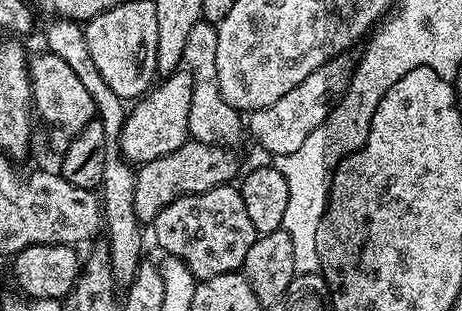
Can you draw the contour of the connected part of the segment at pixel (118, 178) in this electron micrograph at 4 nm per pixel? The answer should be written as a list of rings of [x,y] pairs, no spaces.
[[[63,18],[53,19],[53,24],[48,28],[47,51],[52,52],[74,74],[78,74],[82,86],[86,86],[90,98],[94,98],[96,107],[96,119],[102,122],[102,130],[106,130],[106,162],[102,170],[102,182],[98,189],[102,197],[102,207],[104,210],[103,227],[106,229],[106,243],[108,245],[108,261],[112,267],[112,274],[117,285],[127,286],[131,284],[138,266],[142,262],[140,256],[144,252],[144,236],[140,233],[142,221],[134,214],[134,182],[136,181],[136,168],[125,160],[120,152],[120,131],[124,125],[126,115],[126,101],[110,86],[106,86],[102,74],[98,74],[98,66],[94,66],[94,58],[90,58],[90,50],[86,46],[83,27],[75,20],[65,20]]]

